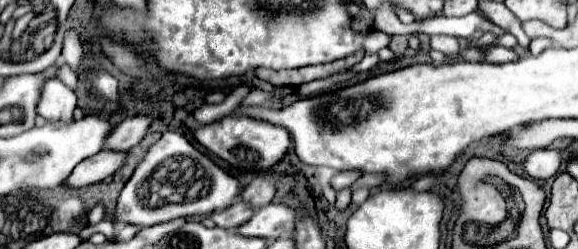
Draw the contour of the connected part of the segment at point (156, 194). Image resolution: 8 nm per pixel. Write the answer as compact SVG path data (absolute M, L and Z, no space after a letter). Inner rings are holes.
M163 132L161 140L147 150L143 160L137 164L133 176L125 184L117 200L115 222L153 226L175 218L207 216L231 206L241 190L243 184L235 176L231 176L229 172L213 164L197 148L193 148L193 144L183 134Z

